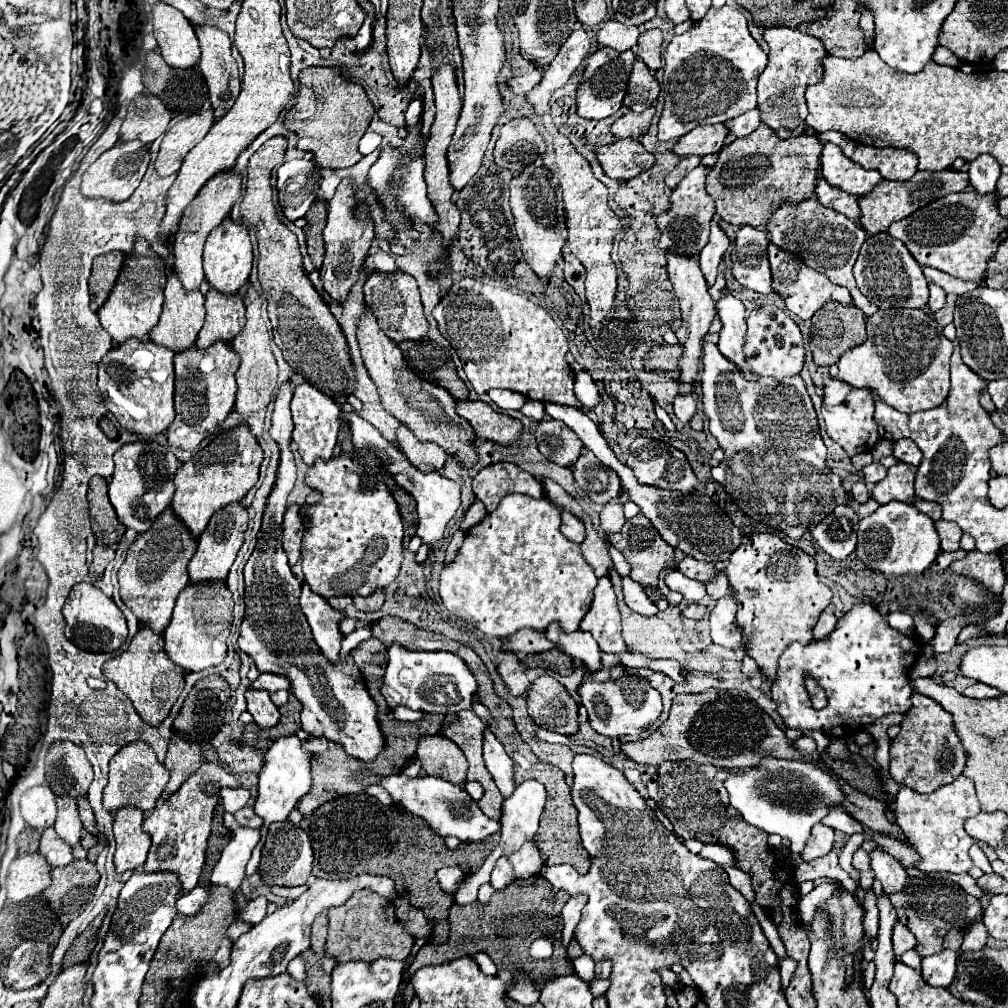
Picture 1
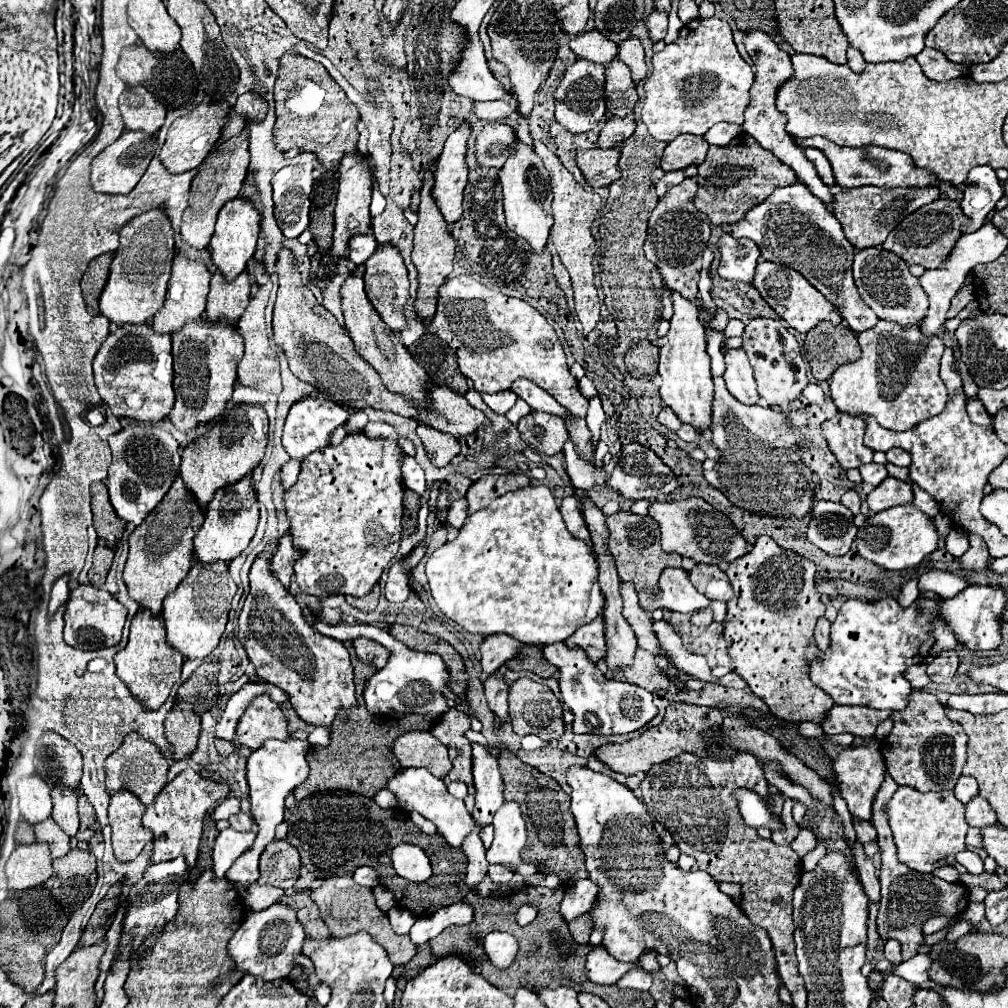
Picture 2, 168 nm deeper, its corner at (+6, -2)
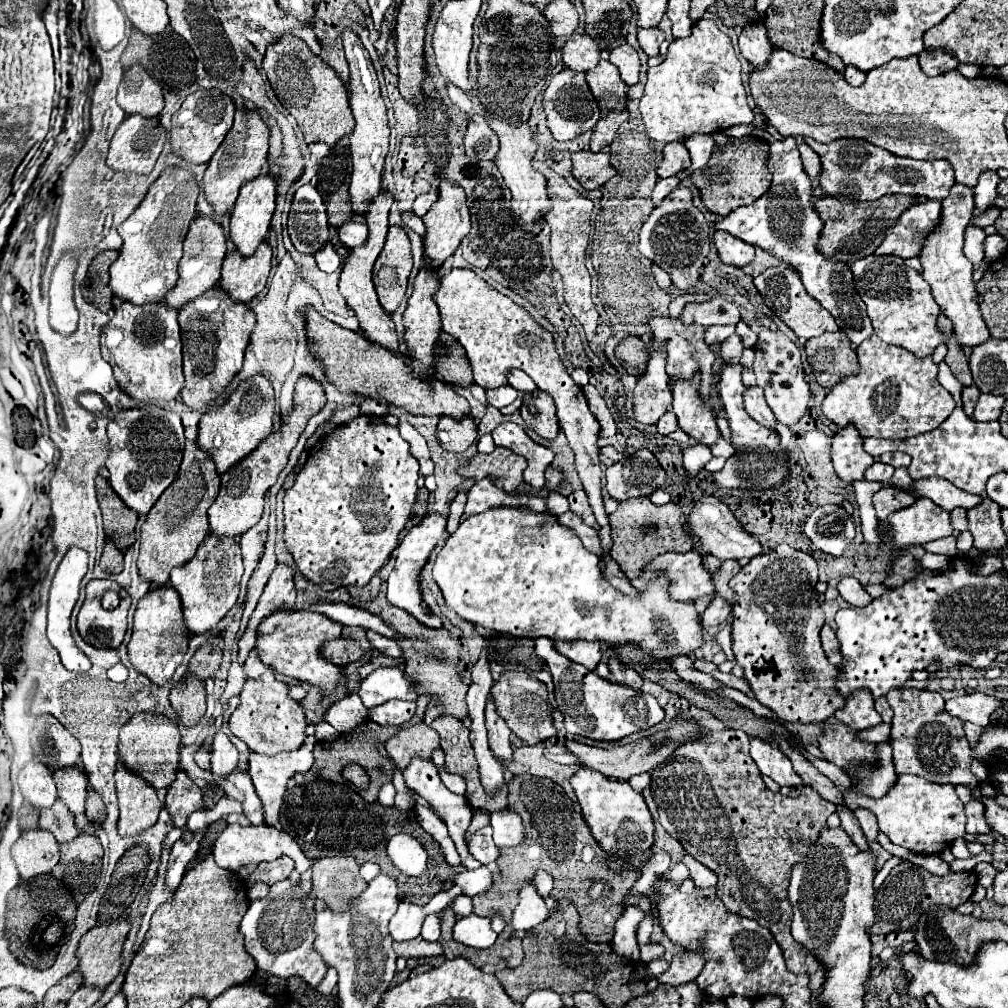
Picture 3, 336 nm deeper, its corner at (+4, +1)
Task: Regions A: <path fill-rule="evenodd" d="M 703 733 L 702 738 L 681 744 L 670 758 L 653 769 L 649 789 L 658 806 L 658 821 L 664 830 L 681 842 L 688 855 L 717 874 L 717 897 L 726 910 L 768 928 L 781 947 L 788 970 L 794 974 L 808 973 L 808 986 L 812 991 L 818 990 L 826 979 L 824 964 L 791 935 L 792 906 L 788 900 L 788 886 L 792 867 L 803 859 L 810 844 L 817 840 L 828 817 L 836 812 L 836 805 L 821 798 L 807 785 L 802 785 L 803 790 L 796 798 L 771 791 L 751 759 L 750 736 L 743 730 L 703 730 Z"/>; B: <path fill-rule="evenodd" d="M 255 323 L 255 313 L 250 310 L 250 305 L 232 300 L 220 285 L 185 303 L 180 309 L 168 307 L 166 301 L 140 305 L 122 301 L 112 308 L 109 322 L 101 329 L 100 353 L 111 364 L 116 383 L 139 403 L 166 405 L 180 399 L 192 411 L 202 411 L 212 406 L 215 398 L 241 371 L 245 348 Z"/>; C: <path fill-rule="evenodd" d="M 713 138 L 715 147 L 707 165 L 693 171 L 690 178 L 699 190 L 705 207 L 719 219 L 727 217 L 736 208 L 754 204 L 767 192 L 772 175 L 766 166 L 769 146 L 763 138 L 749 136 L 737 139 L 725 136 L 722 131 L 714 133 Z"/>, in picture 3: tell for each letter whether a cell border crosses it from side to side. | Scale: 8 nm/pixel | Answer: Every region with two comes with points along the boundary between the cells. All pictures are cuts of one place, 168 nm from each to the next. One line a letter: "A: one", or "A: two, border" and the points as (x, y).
A: one
B: two, border (178, 309), (177, 321), (182, 343), (183, 372), (183, 385), (179, 392), (179, 398)
C: one

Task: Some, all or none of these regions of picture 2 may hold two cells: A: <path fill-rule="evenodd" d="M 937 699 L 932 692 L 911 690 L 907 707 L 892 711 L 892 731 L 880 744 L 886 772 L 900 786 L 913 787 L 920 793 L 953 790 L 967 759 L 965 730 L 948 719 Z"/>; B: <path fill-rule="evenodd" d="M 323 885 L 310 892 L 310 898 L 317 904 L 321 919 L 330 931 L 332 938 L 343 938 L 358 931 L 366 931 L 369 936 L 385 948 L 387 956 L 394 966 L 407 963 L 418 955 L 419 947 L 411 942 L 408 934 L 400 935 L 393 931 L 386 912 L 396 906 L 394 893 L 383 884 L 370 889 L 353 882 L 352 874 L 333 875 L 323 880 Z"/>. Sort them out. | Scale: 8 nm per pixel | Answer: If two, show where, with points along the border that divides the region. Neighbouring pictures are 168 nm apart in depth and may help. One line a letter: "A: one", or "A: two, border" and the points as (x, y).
A: one
B: two, border (373, 889), (374, 901), (385, 912)

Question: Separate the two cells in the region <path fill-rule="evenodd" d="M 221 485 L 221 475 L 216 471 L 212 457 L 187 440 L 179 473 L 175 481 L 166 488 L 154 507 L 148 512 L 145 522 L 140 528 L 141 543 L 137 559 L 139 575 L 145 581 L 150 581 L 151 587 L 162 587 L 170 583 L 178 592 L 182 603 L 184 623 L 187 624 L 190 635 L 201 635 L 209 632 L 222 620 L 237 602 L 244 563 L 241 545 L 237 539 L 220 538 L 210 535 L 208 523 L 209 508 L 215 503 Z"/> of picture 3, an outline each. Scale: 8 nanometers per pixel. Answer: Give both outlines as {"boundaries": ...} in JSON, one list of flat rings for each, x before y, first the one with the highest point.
{"boundaries":[[[187,440,179,473,166,488,154,507,148,512,140,528,141,543,137,559,139,575,150,581,151,587,162,587,170,581,173,568,183,566,197,553,199,544,210,535,209,508,215,503,221,485,221,475,216,471,212,457]],[[207,535,191,560,171,570,169,583,180,596,184,623,187,624,190,635,205,635,228,614,238,600,243,573,244,563,239,541,215,535]]]}

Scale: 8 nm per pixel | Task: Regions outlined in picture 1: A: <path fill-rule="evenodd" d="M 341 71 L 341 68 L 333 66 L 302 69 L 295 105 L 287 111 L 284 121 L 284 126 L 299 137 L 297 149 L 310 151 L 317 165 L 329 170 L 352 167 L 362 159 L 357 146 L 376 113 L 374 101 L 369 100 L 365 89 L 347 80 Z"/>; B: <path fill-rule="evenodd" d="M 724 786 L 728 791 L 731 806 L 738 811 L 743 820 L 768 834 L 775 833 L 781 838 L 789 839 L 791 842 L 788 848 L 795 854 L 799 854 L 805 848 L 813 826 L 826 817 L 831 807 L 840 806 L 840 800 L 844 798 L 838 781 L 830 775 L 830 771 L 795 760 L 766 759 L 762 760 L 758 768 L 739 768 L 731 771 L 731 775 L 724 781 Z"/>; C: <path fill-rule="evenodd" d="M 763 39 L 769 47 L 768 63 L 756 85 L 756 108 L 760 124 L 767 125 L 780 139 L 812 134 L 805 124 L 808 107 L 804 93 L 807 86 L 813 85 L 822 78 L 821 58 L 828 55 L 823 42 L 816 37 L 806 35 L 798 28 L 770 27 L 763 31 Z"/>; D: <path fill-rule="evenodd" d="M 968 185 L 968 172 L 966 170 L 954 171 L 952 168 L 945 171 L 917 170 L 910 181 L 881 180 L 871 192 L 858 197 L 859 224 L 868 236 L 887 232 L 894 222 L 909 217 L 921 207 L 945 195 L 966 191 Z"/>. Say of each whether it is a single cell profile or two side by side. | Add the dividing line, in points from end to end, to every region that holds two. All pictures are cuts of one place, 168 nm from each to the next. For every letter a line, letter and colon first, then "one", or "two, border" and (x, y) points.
A: one
B: one
C: one
D: one

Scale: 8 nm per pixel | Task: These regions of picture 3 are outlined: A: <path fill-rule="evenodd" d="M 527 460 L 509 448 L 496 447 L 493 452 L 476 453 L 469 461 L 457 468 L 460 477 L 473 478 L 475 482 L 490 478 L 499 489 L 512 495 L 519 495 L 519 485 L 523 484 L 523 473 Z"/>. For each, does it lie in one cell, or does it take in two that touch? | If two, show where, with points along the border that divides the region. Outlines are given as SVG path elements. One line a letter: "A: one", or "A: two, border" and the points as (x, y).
A: one

